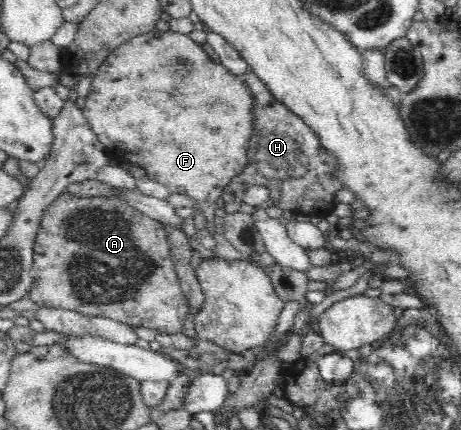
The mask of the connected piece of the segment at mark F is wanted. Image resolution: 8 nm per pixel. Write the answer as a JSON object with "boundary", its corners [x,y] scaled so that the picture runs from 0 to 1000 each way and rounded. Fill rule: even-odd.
{"boundary":[[[334,67],[315,79],[299,79],[271,95],[265,105],[258,105],[234,133],[228,133],[221,151],[210,160],[208,172],[204,172],[195,214],[184,226],[180,260],[191,279],[191,291],[221,330],[221,342],[230,344],[241,372],[254,374],[254,379],[271,374],[273,379],[297,381],[302,391],[312,393],[317,412],[369,437],[369,449],[397,449],[408,453],[408,458],[421,460],[425,472],[432,474],[432,486],[440,493],[443,507],[458,523],[466,519],[464,488],[471,484],[469,463],[479,458],[486,435],[503,421],[503,414],[510,414],[538,384],[536,351],[542,349],[540,328],[549,312],[547,219],[534,205],[529,191],[516,186],[516,177],[499,170],[477,142],[469,147],[458,140],[438,107],[425,102],[408,79],[377,74],[369,67],[358,74]],[[438,212],[473,212],[482,221],[482,240],[469,253],[447,253],[443,258],[430,244],[430,226],[434,226]]]}

